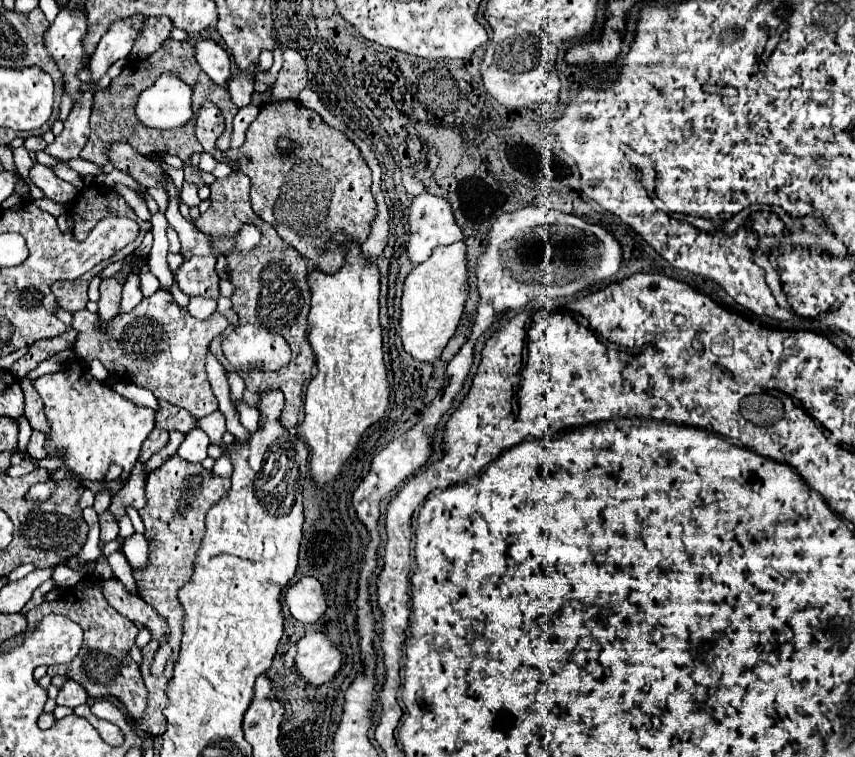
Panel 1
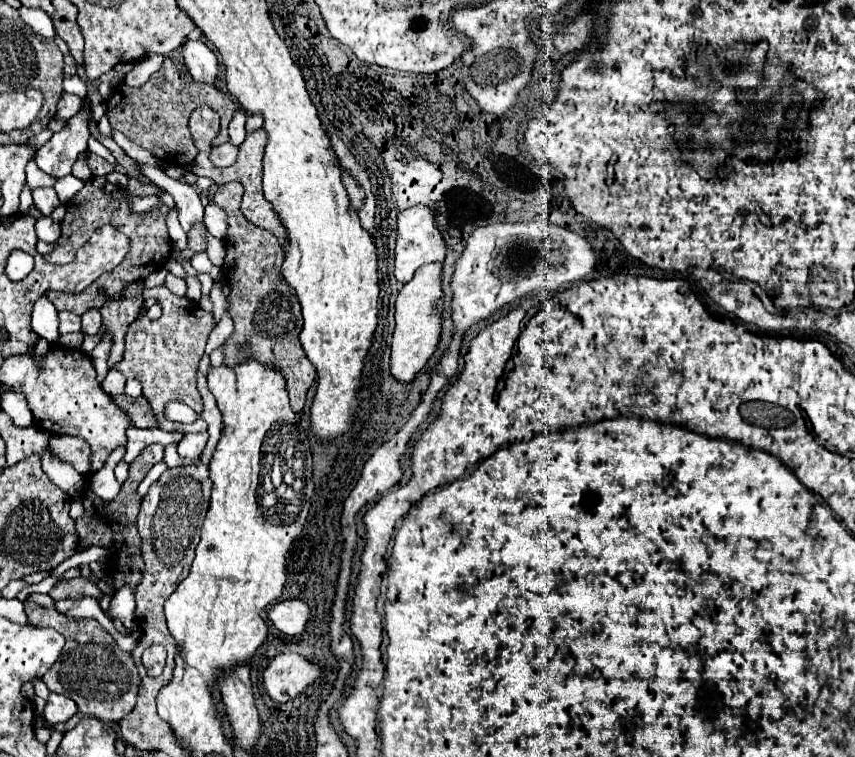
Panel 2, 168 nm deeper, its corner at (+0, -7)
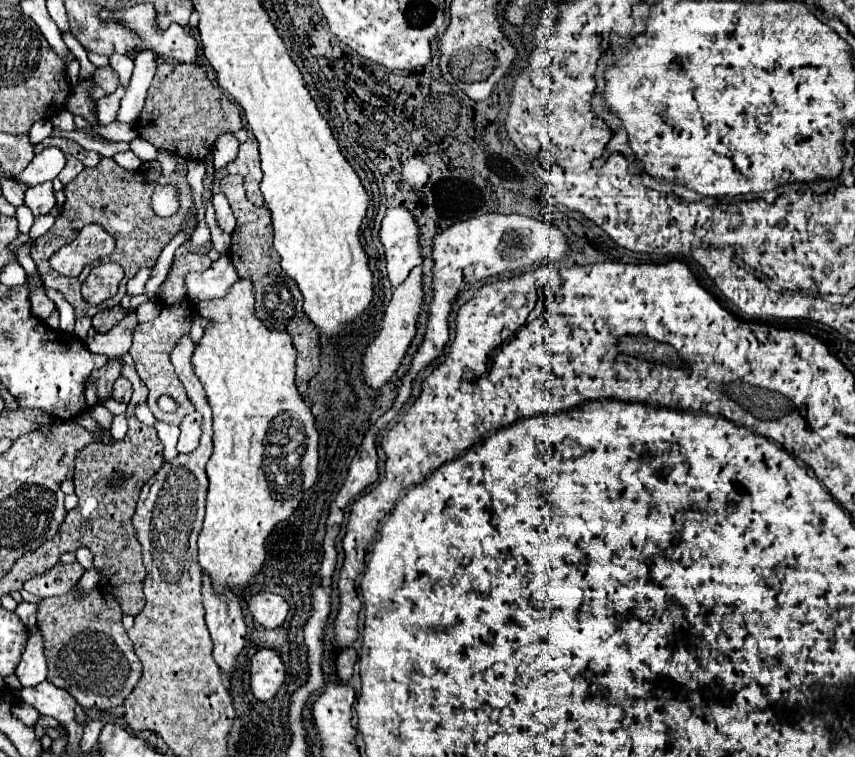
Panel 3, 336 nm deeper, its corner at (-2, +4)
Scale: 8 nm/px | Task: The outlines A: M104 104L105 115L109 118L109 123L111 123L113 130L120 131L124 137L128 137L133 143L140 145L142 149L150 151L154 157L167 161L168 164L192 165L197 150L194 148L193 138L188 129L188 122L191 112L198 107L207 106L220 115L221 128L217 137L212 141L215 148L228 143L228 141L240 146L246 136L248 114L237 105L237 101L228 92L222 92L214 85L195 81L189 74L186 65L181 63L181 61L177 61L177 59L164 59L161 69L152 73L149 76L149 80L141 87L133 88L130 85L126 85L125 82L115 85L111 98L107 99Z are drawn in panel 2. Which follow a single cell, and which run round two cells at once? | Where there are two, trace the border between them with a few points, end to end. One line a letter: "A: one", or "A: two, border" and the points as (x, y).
A: two, border (237, 105), (228, 124), (228, 140)

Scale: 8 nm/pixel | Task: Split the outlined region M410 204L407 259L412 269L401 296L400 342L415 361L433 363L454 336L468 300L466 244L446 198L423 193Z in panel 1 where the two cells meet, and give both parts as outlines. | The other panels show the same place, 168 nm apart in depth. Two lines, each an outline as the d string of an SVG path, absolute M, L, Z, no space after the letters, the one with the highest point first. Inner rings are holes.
M423 193L415 196L411 202L408 215L407 259L412 267L425 262L436 246L447 246L464 241L463 231L456 224L450 202L441 196Z
M465 241L436 246L431 256L412 267L405 278L401 296L400 342L415 361L433 363L442 354L460 324L468 300L468 270Z

